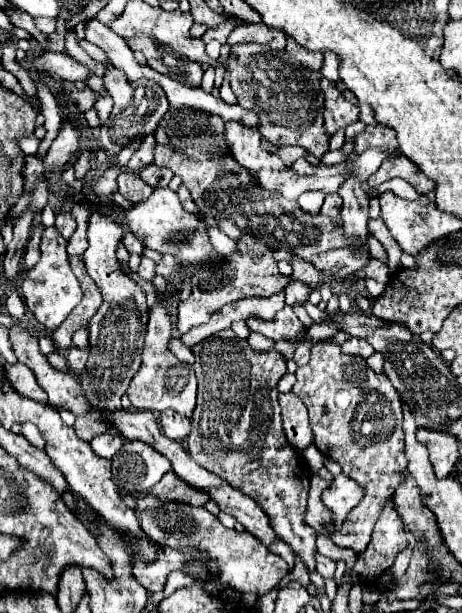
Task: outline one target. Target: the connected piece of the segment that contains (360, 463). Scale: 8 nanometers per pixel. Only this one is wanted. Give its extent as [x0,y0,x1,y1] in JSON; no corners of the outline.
[293,342,407,552]

